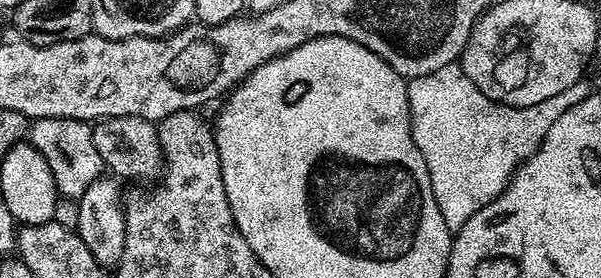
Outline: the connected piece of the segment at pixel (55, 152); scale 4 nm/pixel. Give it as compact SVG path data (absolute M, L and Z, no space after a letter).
M48 117L31 121L27 139L36 147L38 154L46 158L46 166L50 166L50 174L54 174L56 191L61 197L79 201L80 196L86 194L90 185L101 179L105 171L105 164L94 148L92 127L89 121L74 118Z

